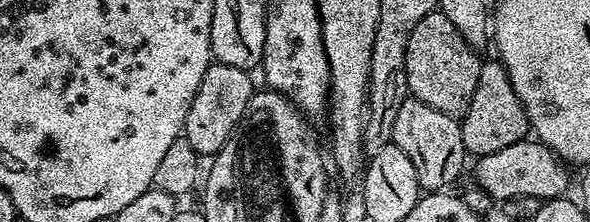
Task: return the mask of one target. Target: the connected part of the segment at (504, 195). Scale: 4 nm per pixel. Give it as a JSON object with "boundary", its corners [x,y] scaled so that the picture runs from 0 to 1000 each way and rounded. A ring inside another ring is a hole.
{"boundary":[[[910,626],[868,644],[868,662],[854,662],[854,680],[808,712],[802,743],[802,811],[839,914],[876,905],[881,887],[898,887],[914,914],[934,905],[937,887],[954,883],[966,833],[968,766],[961,730]]]}

